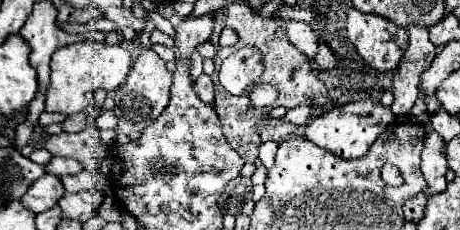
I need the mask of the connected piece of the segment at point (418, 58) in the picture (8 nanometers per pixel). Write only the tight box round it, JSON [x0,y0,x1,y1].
[391,27,437,115]

